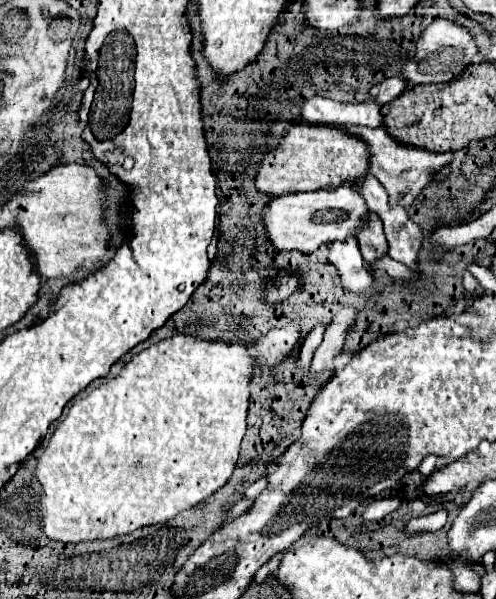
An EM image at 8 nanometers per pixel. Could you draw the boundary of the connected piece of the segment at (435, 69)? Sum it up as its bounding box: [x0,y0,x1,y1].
[401,19,477,85]

